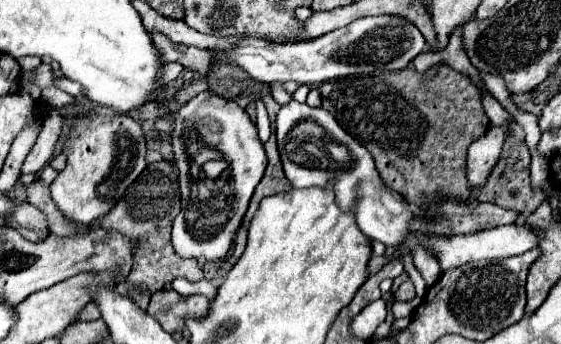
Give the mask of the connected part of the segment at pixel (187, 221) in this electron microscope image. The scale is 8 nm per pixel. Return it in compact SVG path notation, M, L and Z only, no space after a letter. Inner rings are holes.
M205 90L177 112L173 152L181 184L181 212L173 220L173 248L183 258L221 260L231 248L233 234L247 212L251 194L261 182L263 170L267 166L267 156L261 140L257 138L257 128L239 104ZM203 118L215 120L219 124L219 132L203 126ZM195 144L217 148L223 154L223 160L227 162L223 174L211 180L205 176L205 172L193 172L193 162L197 164L197 160L193 158L191 148ZM203 184L207 184L207 188L203 188Z

